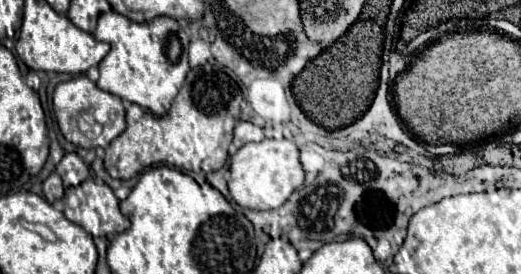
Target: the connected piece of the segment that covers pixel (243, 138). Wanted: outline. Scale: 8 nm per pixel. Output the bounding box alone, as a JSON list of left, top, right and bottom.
[234,121,264,147]

